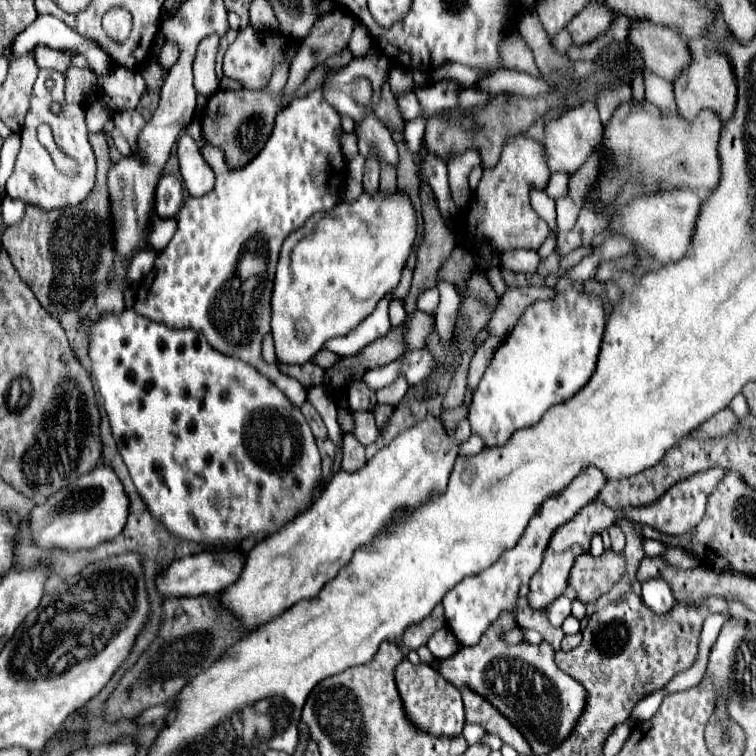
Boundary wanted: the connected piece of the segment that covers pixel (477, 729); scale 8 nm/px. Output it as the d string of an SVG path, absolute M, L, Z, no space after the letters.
M466 723L462 735L467 740L469 745L478 743L480 739L487 733L487 731L476 724Z

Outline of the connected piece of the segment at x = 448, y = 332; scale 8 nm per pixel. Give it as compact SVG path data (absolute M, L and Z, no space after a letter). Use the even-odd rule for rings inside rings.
M439 282L437 290L441 294L441 302L435 312L435 330L443 342L449 342L453 336L453 322L455 322L455 314L459 310L461 298L449 282Z

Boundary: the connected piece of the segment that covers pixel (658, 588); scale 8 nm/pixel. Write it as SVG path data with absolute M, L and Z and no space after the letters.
M647 580L643 584L643 602L655 614L667 614L675 606L675 598L671 596L671 588L667 588L665 580Z

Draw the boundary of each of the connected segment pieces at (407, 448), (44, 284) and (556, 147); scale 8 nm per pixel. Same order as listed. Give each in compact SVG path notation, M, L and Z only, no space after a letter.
M427 414L425 420L401 432L357 472L337 472L325 486L321 498L307 512L299 514L249 552L239 580L221 594L219 604L235 612L245 626L253 628L279 616L299 600L315 596L325 582L347 566L347 560L351 560L359 544L367 544L375 532L389 524L397 508L413 510L423 504L423 500L445 492L449 474L459 456L459 446L467 442L469 436L471 428L467 418L457 424L453 434L447 434L441 418Z
M89 132L89 142L97 162L97 182L91 196L85 198L91 202L51 212L27 204L23 220L11 226L11 230L5 230L1 238L21 280L65 330L77 328L89 316L95 306L97 290L107 282L115 260L115 250L111 238L107 236L111 224L107 208L107 172L111 168L107 138L101 132Z
M585 104L565 112L561 118L553 120L545 128L543 146L547 148L547 164L551 172L567 172L569 176L579 170L579 166L593 154L593 150L601 144L603 124L599 120L599 112L593 104Z

